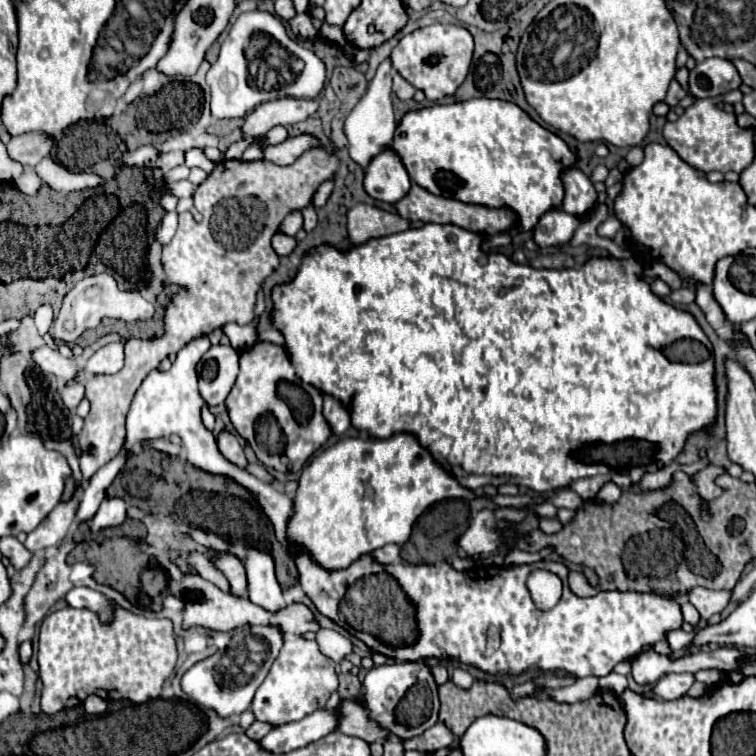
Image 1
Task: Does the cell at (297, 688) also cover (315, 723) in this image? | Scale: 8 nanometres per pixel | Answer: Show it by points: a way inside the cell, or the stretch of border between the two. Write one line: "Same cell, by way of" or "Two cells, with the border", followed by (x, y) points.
Two cells, with the border (272, 728), (282, 727), (284, 724), (303, 720), (306, 716), (325, 709)

